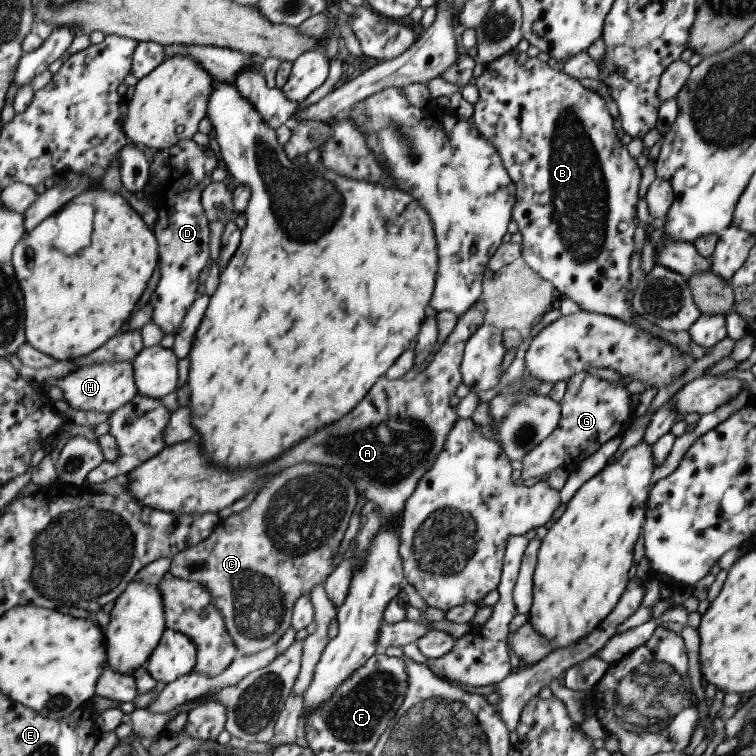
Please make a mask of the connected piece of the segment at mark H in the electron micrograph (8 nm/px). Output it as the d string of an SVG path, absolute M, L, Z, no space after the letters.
M130 362L99 363L73 369L68 375L45 381L49 386L55 385L61 390L62 399L73 411L95 411L112 413L135 395L132 366Z

